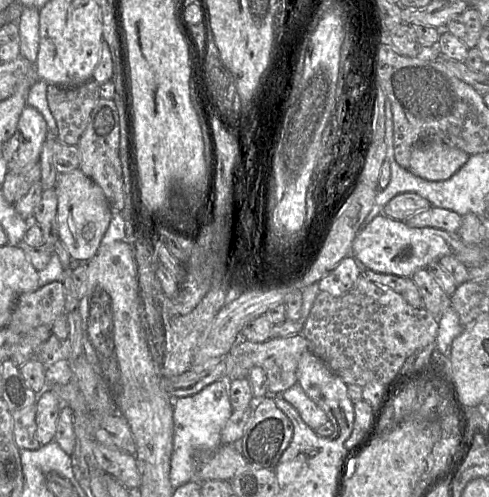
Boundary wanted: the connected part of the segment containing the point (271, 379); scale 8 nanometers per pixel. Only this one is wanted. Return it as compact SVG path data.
M301 333L284 338L271 338L265 342L240 339L223 359L226 359L228 376L231 380L248 378L248 373L253 367L261 367L267 375L269 393L281 395L284 391L297 384L298 363L306 350L308 350L308 342Z

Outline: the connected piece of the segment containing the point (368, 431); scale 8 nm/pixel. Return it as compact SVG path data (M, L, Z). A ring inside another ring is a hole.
M364 400L354 402L354 426L350 437L345 442L346 449L353 454L357 449L364 447L377 433L382 411L374 410Z

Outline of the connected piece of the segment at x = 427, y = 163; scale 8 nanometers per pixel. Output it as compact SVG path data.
M427 141L413 147L409 170L428 181L443 181L452 177L469 158L466 152L441 141Z

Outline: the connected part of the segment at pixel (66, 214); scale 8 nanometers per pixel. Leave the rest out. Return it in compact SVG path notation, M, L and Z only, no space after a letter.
M80 168L59 174L56 185L57 225L59 239L73 262L87 262L93 258L112 218L112 210L100 186Z

